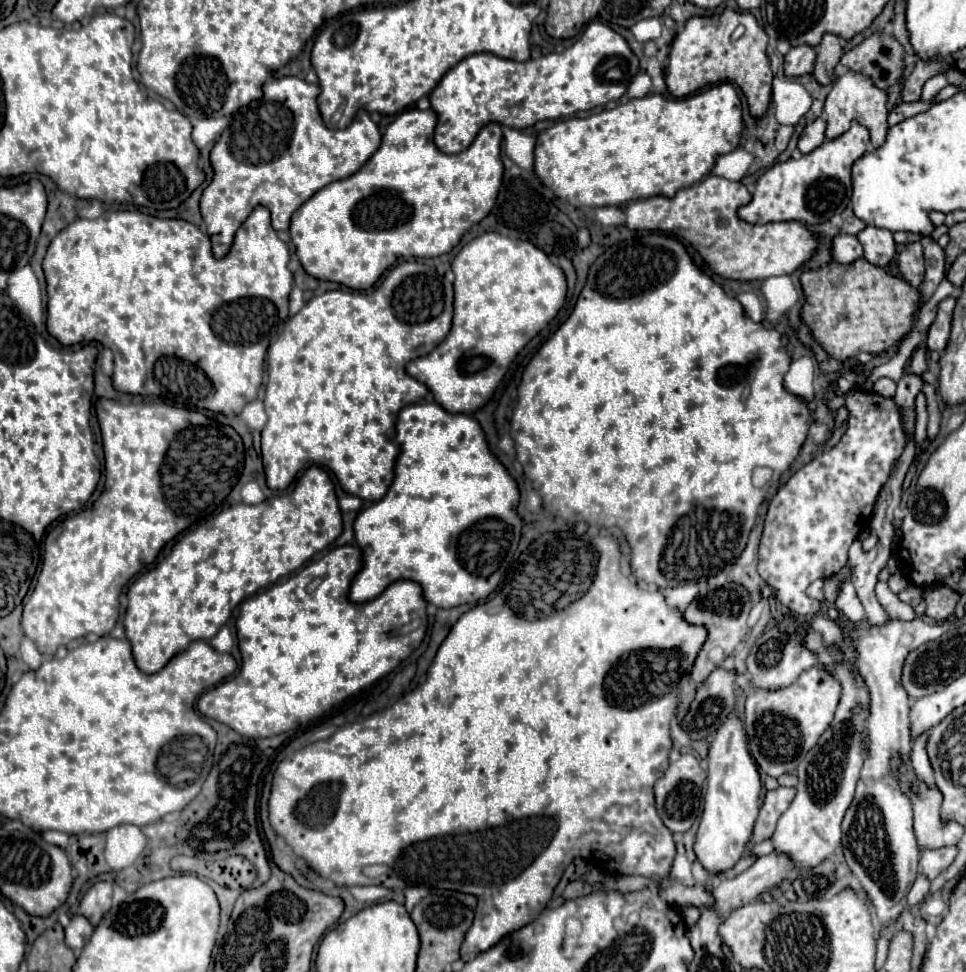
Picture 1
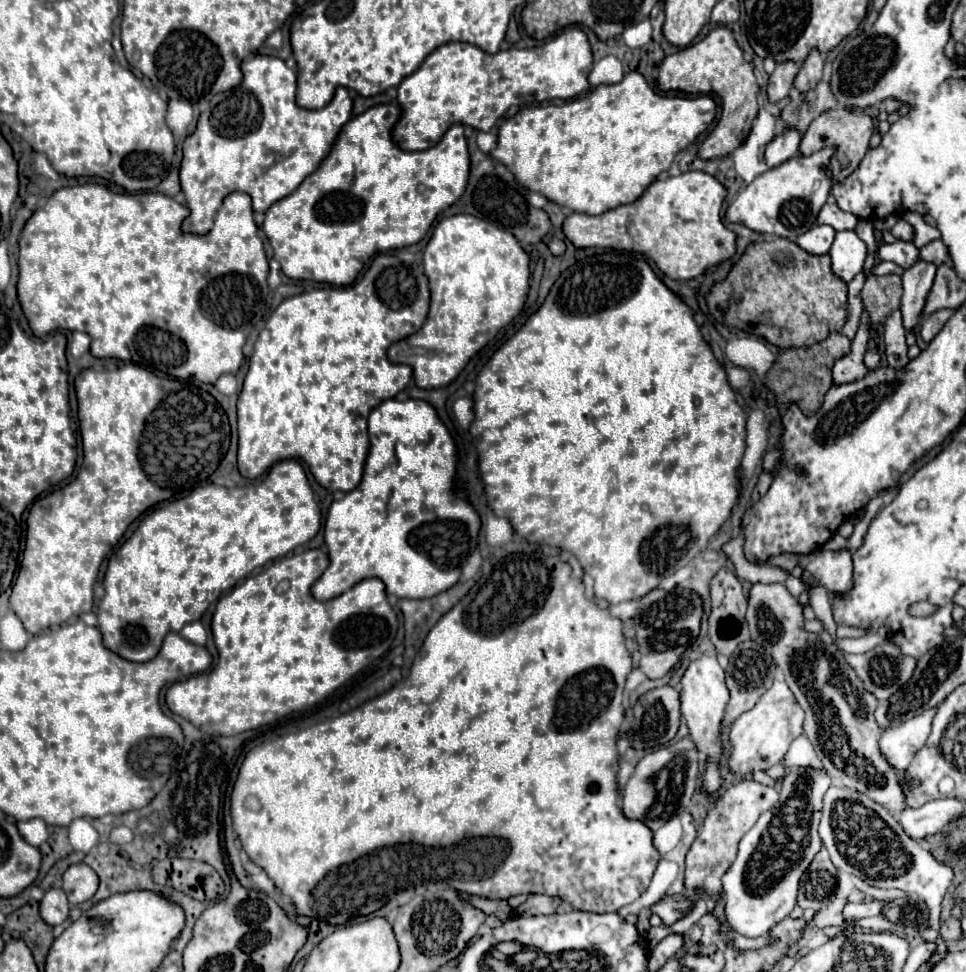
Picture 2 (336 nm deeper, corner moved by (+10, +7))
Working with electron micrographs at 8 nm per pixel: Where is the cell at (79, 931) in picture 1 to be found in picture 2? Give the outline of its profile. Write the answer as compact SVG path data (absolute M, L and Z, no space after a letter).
M49 888L43 896L43 900L39 902L39 912L41 918L49 924L49 926L57 926L63 920L69 918L69 902L67 896L61 888Z

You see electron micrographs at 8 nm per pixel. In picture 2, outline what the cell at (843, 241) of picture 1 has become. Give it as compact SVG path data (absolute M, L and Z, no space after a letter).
M813 226L803 236L797 238L797 244L805 252L815 254L815 256L821 256L821 254L827 254L829 252L829 248L833 244L833 236L835 236L835 230L833 228L829 228L829 226Z

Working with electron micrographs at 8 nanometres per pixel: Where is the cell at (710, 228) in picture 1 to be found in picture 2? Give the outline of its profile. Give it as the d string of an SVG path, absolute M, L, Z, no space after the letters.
M685 172L653 180L635 204L617 206L599 216L571 214L561 230L575 248L611 248L649 256L673 280L689 280L735 254L735 234L721 222L725 186L705 172Z

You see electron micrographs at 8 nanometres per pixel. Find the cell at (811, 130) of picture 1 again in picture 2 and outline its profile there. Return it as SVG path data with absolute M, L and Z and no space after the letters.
M787 130L783 134L779 134L777 138L773 138L765 150L765 164L769 168L781 166L783 162L787 162L789 158L799 154L799 142L801 142L801 134L797 130Z

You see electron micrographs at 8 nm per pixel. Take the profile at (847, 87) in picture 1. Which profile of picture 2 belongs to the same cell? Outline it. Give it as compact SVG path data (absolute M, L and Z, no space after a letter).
M837 108L837 110L827 110L819 118L813 120L813 124L807 128L807 132L801 138L799 152L803 156L809 156L811 152L817 152L827 146L835 146L835 154L831 156L831 180L833 182L843 182L847 176L851 176L859 162L863 160L867 148L869 148L869 138L875 132L871 116L859 110L847 110L847 108Z

